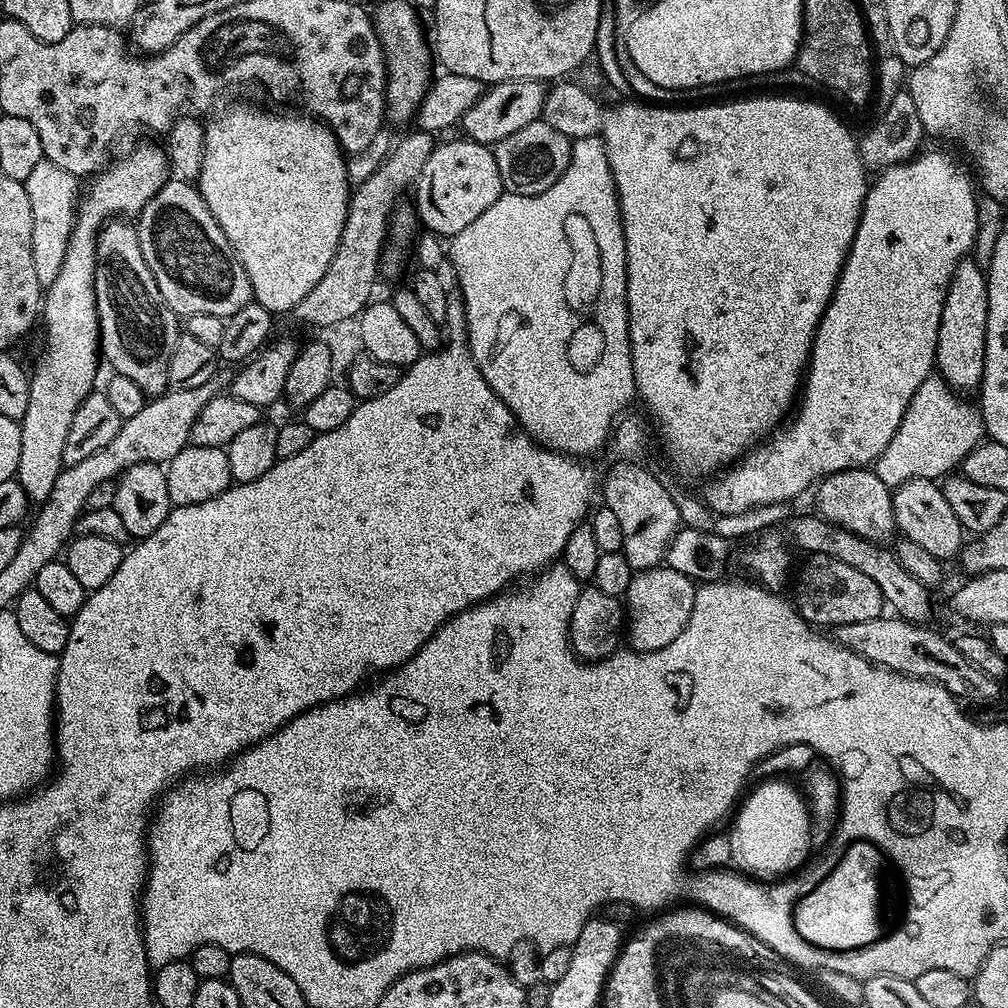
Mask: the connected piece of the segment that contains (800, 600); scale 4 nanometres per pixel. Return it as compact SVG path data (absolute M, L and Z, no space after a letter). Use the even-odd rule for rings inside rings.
M812 554L807 559L800 568L800 577L796 580L794 608L809 624L835 626L866 622L885 611L884 595L880 593L880 587L870 578L866 578L862 570L854 570L854 566L846 566L846 562L838 562L832 556Z

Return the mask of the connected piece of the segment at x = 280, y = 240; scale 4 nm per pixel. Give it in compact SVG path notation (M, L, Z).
M232 104L225 112L220 112L212 121L204 124L204 153L202 154L202 170L198 187L200 197L206 202L210 214L222 226L238 262L246 270L246 278L252 287L252 300L260 304L266 311L273 314L279 312L291 313L322 282L322 274L326 274L326 266L334 258L338 250L338 242L342 238L342 226L346 226L346 214L348 213L348 197L350 195L350 183L348 184L348 164L346 153L336 141L336 136L327 124L308 114L296 114L300 116L283 116L280 112L267 112L256 104Z

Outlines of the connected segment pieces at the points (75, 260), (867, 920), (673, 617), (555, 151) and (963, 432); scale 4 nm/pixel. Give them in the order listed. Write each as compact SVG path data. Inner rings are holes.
M140 144L133 152L128 152L124 157L113 159L111 163L95 173L92 185L88 188L88 193L81 195L78 200L78 211L76 213L76 224L72 227L70 234L70 242L66 246L66 258L62 262L62 270L58 270L58 278L54 278L54 282L47 285L46 291L42 296L42 324L44 320L44 353L40 356L40 361L36 364L36 369L31 369L28 385L30 386L30 406L26 406L26 414L23 420L19 421L20 433L22 434L22 454L18 454L18 470L14 477L20 483L22 490L28 495L29 501L33 505L39 506L46 502L46 498L50 498L50 489L54 486L55 480L58 479L58 474L61 468L65 467L64 459L62 458L62 450L66 450L66 434L70 434L70 422L74 422L74 414L78 410L78 406L82 401L94 391L92 384L96 380L96 367L102 364L102 353L100 350L100 315L96 309L96 239L100 237L100 229L113 218L132 218L135 217L146 206L146 202L150 202L150 198L154 198L154 194L158 194L158 190L162 190L162 186L170 179L170 165L168 163L168 153L163 147L160 148L156 144Z
M858 844L850 854L838 862L835 872L826 874L826 878L810 890L810 894L801 897L793 912L795 928L801 939L807 940L808 948L836 956L852 952L860 953L860 948L868 950L868 944L874 944L876 934L876 891L882 887L881 881L874 878L878 866L876 859L882 853L873 844Z
M667 566L648 568L632 577L626 597L626 640L633 652L653 652L670 646L690 622L697 585L690 577Z
M541 118L530 122L530 126L522 126L518 134L510 134L510 138L495 145L494 151L505 192L533 196L550 190L550 186L562 178L572 161L572 140Z
M933 374L914 390L902 422L890 438L890 446L882 450L876 460L874 470L887 488L896 489L902 482L922 478L939 481L953 470L981 443L985 435L984 421L975 407L967 404L939 375ZM960 399L960 400L959 400ZM952 468L952 469L951 469Z

